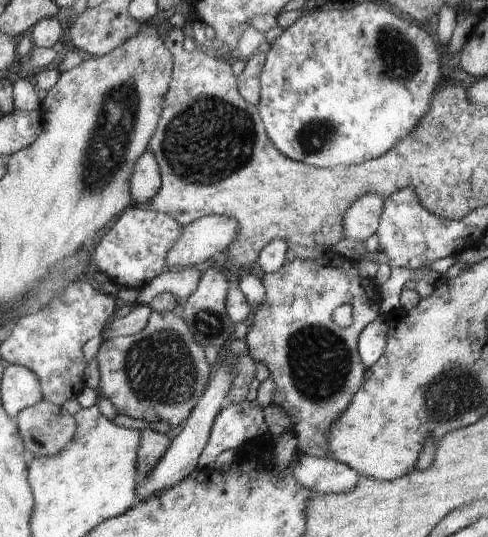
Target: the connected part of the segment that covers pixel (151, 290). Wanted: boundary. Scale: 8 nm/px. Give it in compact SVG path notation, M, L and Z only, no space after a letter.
M193 267L183 268L180 272L167 269L139 292L136 303L149 305L153 298L162 293L170 293L178 298L188 298L196 292L201 274Z

